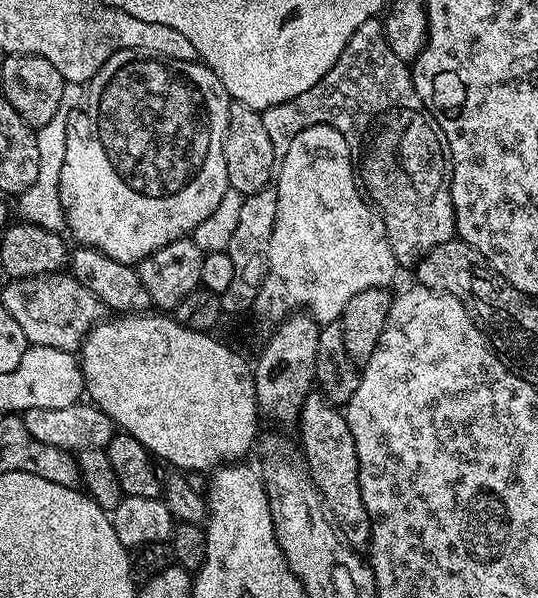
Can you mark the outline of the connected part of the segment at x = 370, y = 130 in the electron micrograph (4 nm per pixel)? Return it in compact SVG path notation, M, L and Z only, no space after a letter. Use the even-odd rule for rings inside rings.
M372 19L361 23L361 27L357 27L357 31L353 31L353 35L349 39L345 51L341 51L337 63L333 63L331 70L316 85L309 87L309 91L301 91L301 95L297 95L297 99L262 110L262 115L265 123L265 132L269 135L269 143L273 143L273 151L277 155L281 155L287 150L289 143L299 132L314 125L328 125L337 131L341 131L341 135L345 135L345 143L351 152L351 159L355 166L355 175L358 184L361 186L361 192L364 198L373 206L375 212L379 214L379 218L385 223L389 247L393 247L396 266L418 266L419 261L429 251L433 251L433 247L452 240L456 236L455 212L453 211L453 199L451 198L451 153L447 149L447 140L441 131L441 127L436 123L433 114L430 113L423 100L417 95L417 91L413 87L413 79L411 78L408 62L402 61L397 55L393 55L393 51L383 34L382 20Z

